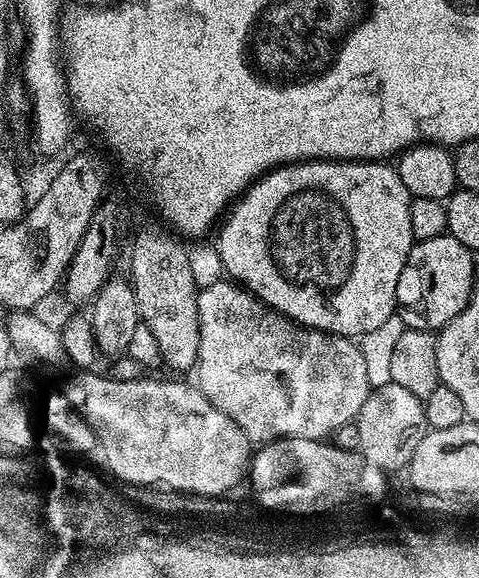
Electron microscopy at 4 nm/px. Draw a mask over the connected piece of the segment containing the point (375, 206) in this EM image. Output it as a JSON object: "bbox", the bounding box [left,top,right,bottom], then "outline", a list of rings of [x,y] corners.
{"bbox":[218,159,416,338],"outline":[[[306,159],[304,163],[284,163],[255,180],[218,224],[223,270],[262,303],[304,327],[360,338],[396,312],[397,281],[416,242],[409,229],[412,198],[398,170],[387,161]]]}

